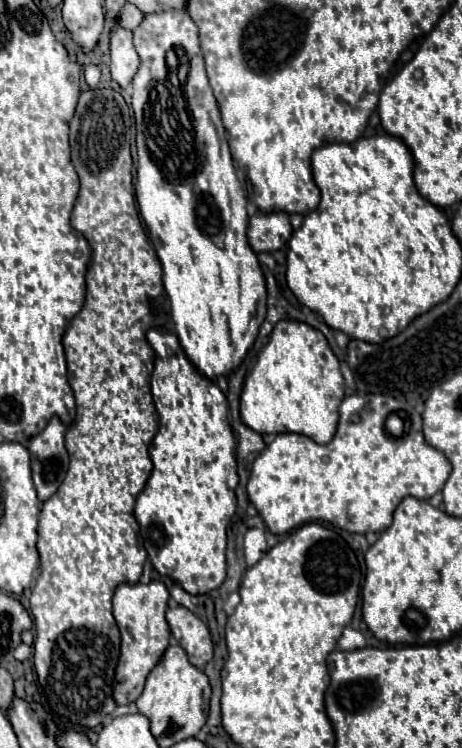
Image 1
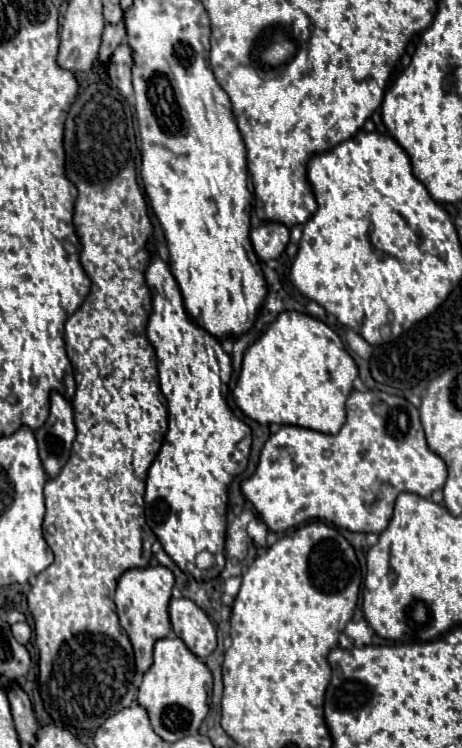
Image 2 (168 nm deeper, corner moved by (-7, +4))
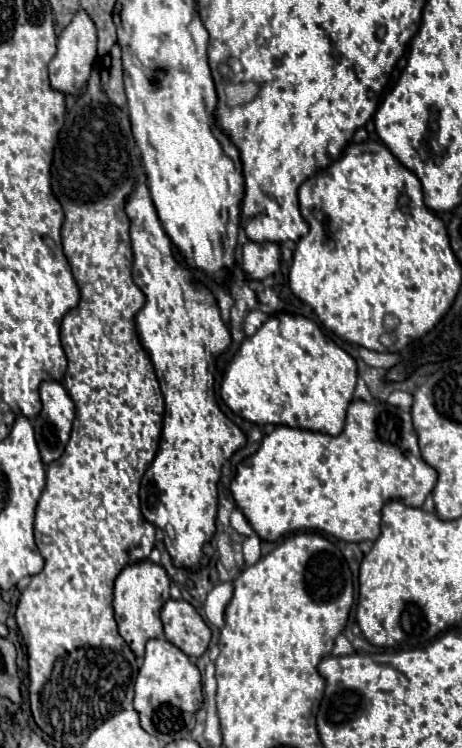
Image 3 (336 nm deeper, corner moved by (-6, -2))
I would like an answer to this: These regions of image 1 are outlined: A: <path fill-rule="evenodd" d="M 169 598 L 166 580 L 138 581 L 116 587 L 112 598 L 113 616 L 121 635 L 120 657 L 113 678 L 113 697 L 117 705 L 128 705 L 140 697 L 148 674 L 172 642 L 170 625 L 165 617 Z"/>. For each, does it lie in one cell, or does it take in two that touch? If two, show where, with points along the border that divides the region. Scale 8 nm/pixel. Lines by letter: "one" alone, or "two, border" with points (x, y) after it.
A: one

